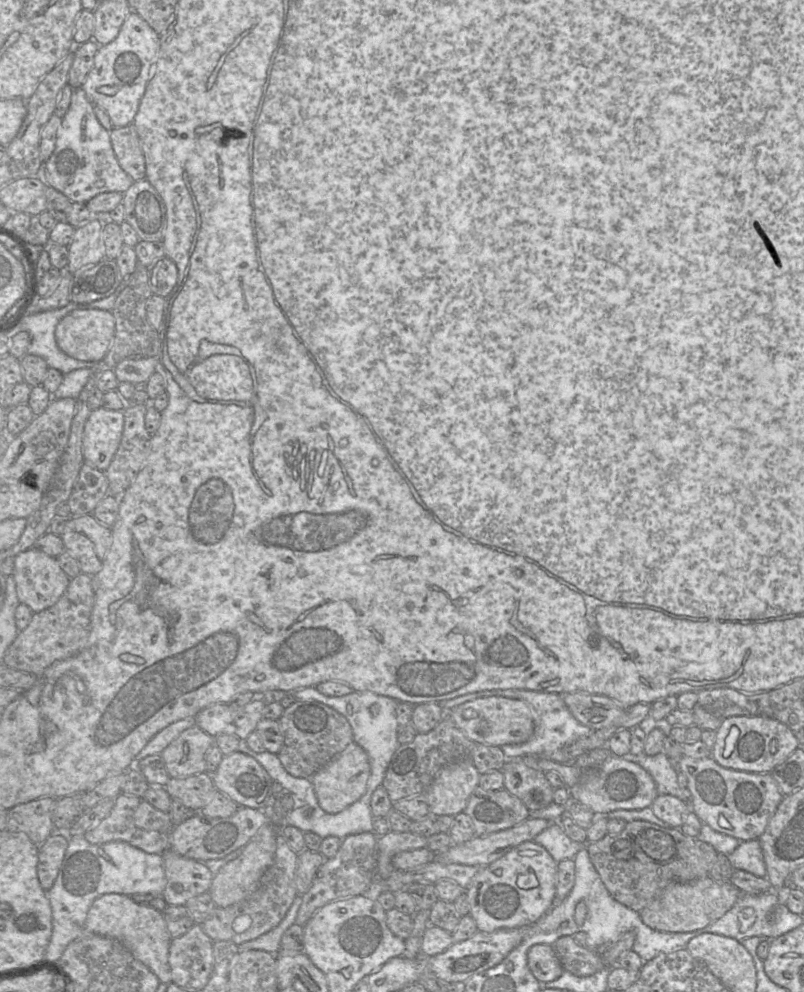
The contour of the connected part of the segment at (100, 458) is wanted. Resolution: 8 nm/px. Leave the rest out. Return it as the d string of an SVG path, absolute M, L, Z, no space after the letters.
M99 407L91 411L82 439L84 462L105 472L120 445L123 427L122 410Z

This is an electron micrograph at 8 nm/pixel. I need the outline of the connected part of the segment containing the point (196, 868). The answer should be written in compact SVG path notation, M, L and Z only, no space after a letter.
M170 848L161 855L167 880L162 897L168 906L184 906L189 899L209 891L214 875L203 862L183 857Z

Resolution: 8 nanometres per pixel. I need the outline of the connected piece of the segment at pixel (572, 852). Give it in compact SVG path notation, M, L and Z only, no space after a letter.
M552 822L533 841L543 846L557 863L565 859L573 859L586 846L571 840L557 822Z

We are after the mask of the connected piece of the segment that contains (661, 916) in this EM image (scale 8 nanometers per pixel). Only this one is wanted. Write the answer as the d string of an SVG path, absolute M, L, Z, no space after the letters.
M710 876L690 882L672 883L639 911L645 925L661 932L692 932L702 929L729 911L742 892L731 883L718 882Z

